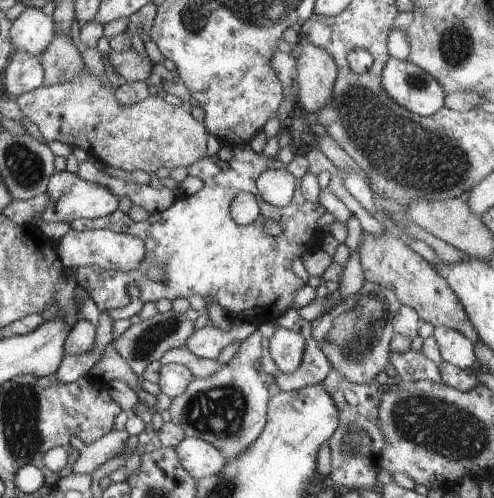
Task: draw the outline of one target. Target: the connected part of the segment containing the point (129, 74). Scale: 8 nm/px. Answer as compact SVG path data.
M131 49L112 51L105 55L105 58L125 82L136 82L138 80L147 82L153 64L148 57L142 57Z

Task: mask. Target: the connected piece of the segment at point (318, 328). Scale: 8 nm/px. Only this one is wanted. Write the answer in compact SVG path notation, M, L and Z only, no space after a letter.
M365 282L361 292L338 303L312 321L312 336L331 367L348 382L369 385L390 362L390 341L396 332L392 321L402 305L392 290Z

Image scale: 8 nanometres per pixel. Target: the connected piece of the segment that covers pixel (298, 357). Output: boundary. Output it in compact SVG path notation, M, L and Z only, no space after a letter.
M276 326L272 337L269 338L268 352L279 372L293 373L301 365L306 339L296 331Z

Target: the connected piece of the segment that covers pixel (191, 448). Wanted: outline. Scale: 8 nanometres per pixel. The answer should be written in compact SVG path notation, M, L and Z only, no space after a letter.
M186 437L175 449L184 470L196 480L219 475L227 463L221 450L202 439Z

